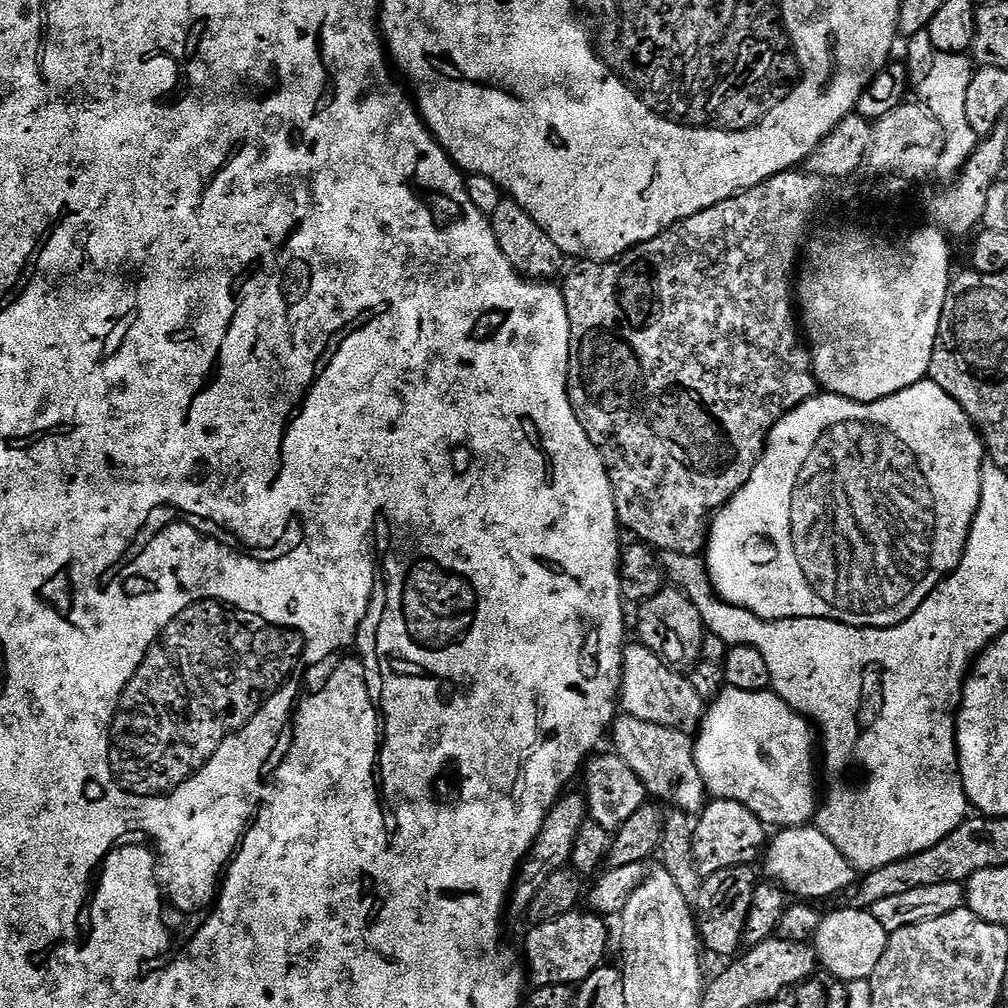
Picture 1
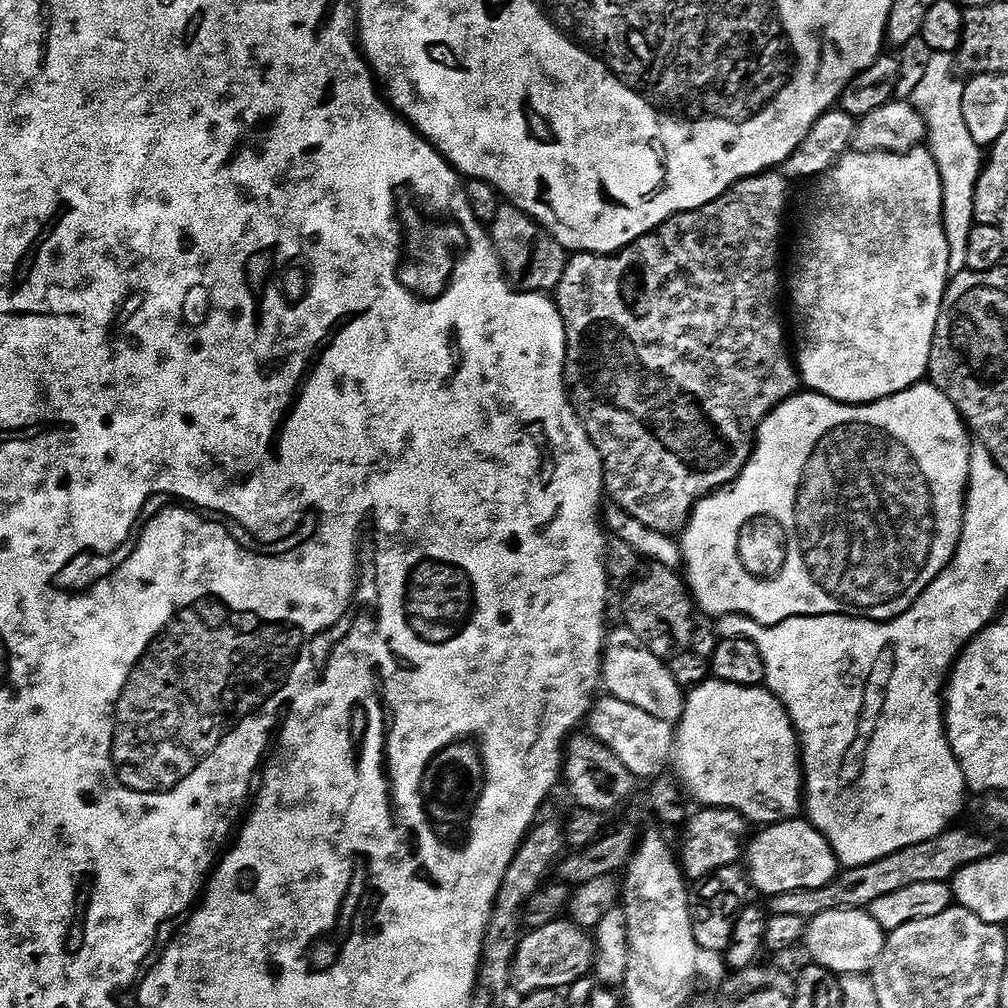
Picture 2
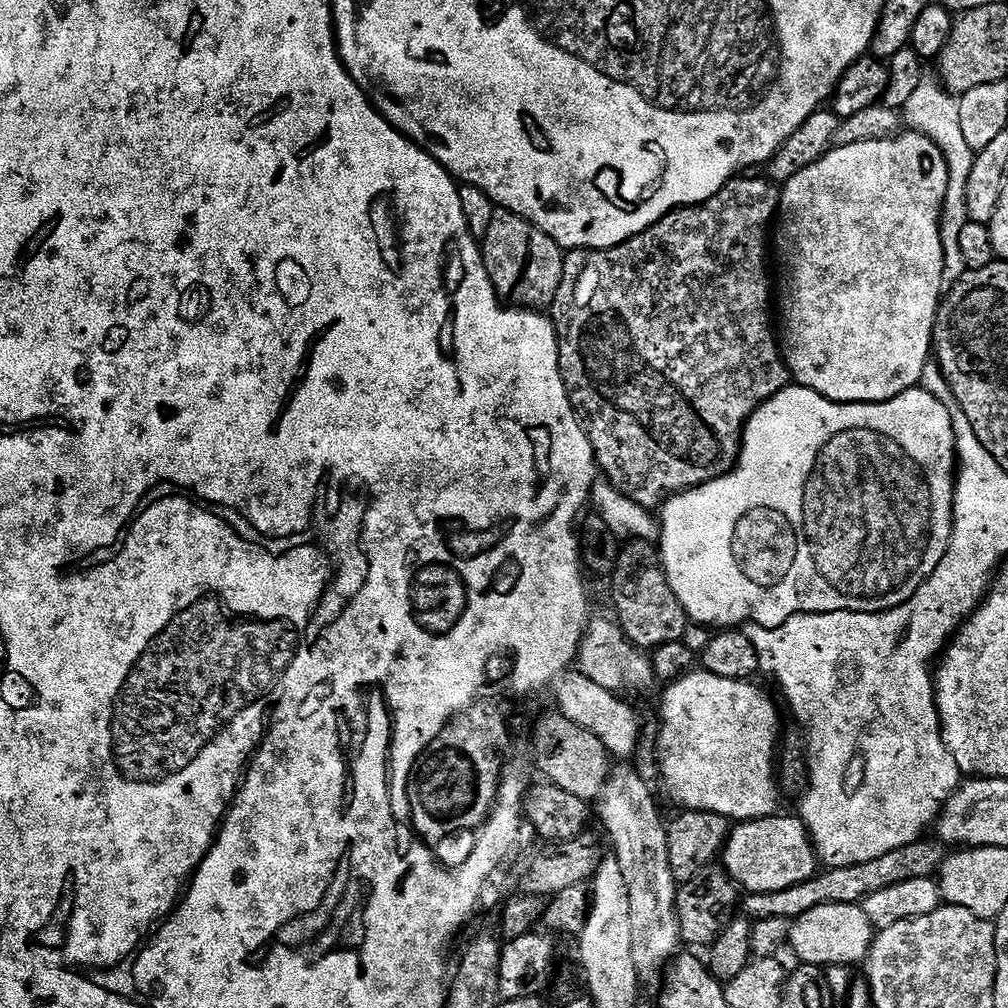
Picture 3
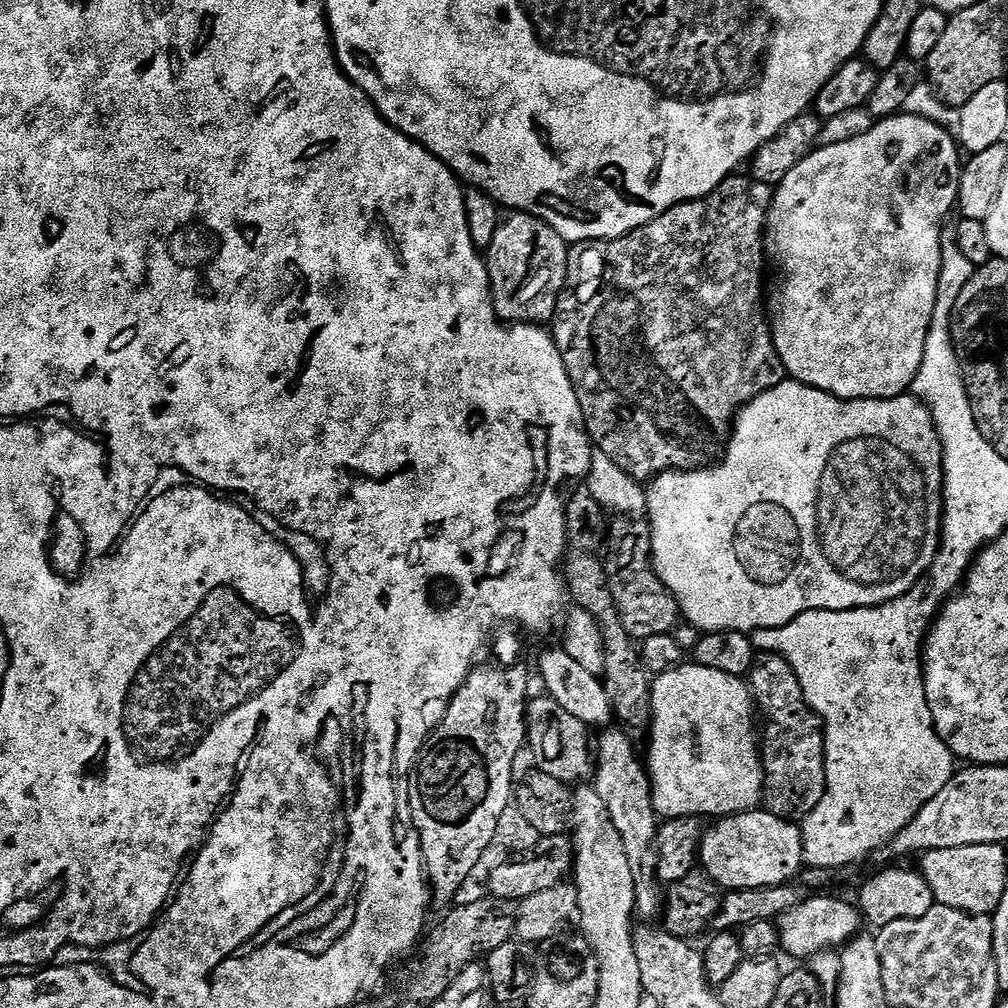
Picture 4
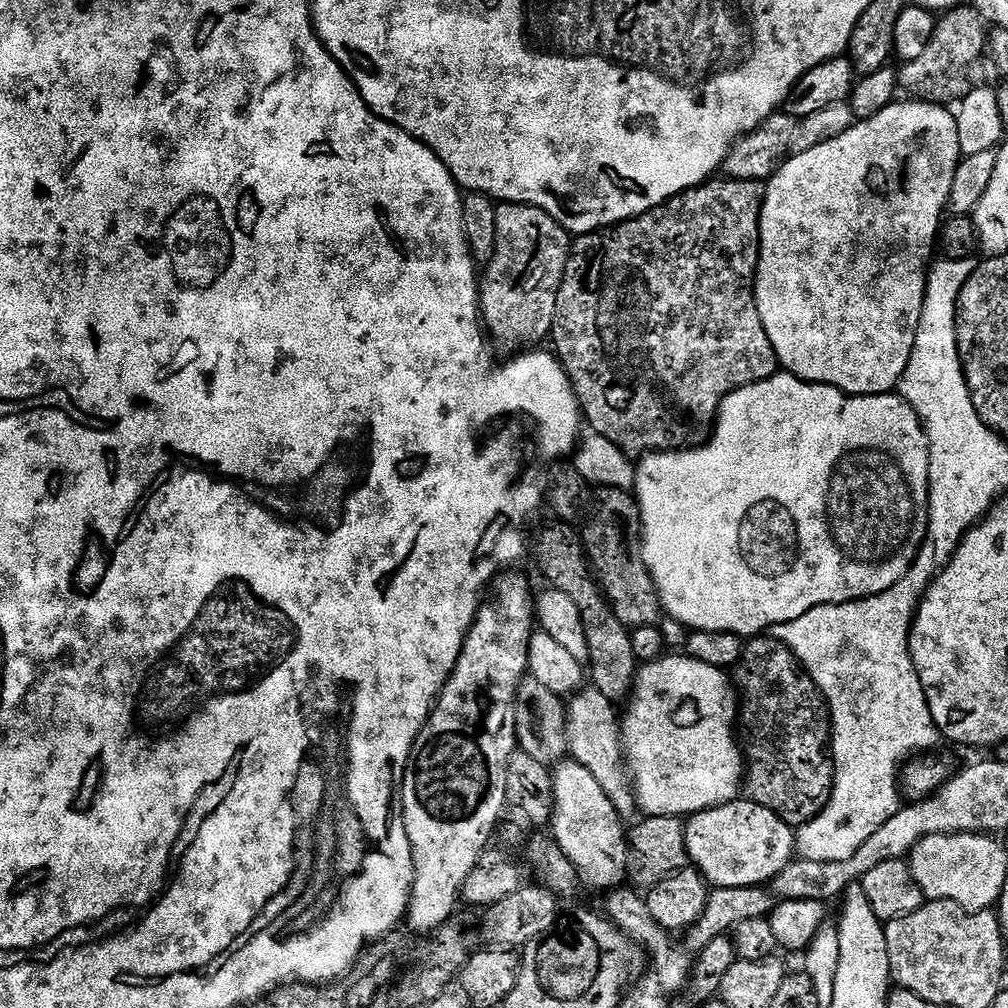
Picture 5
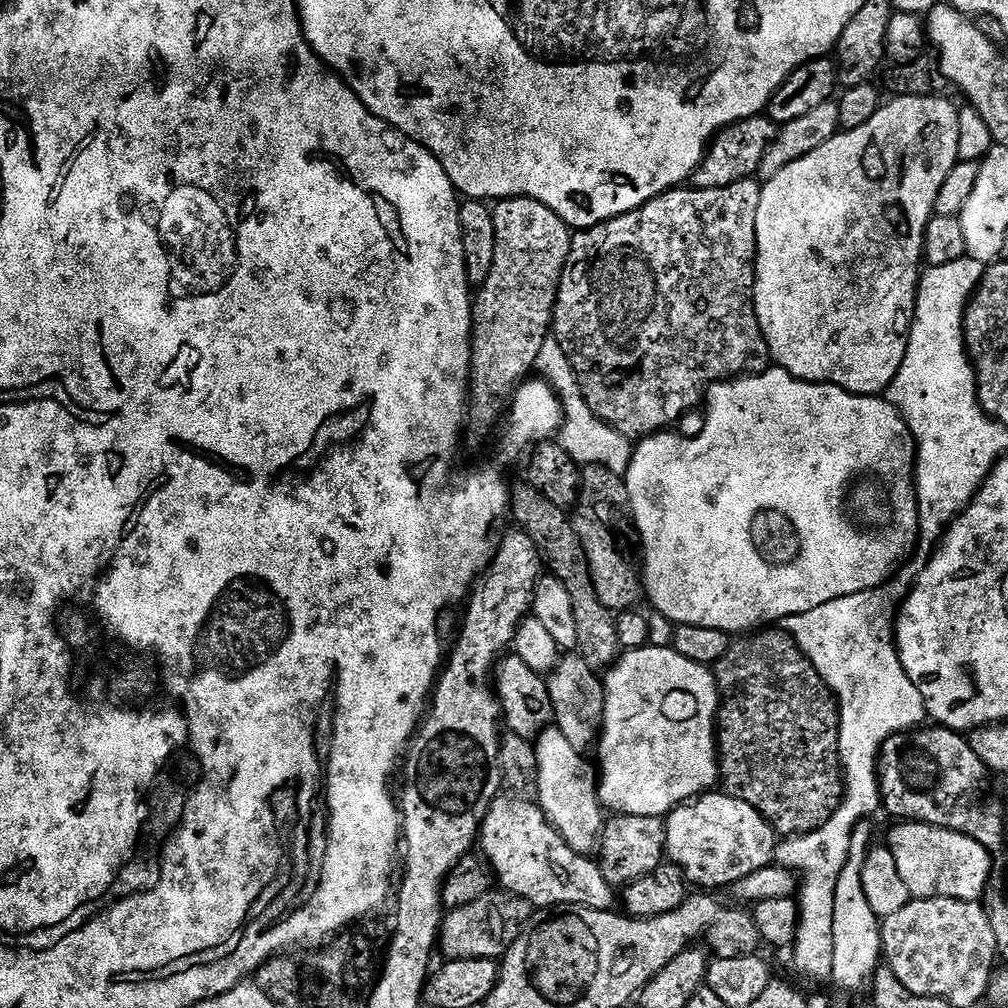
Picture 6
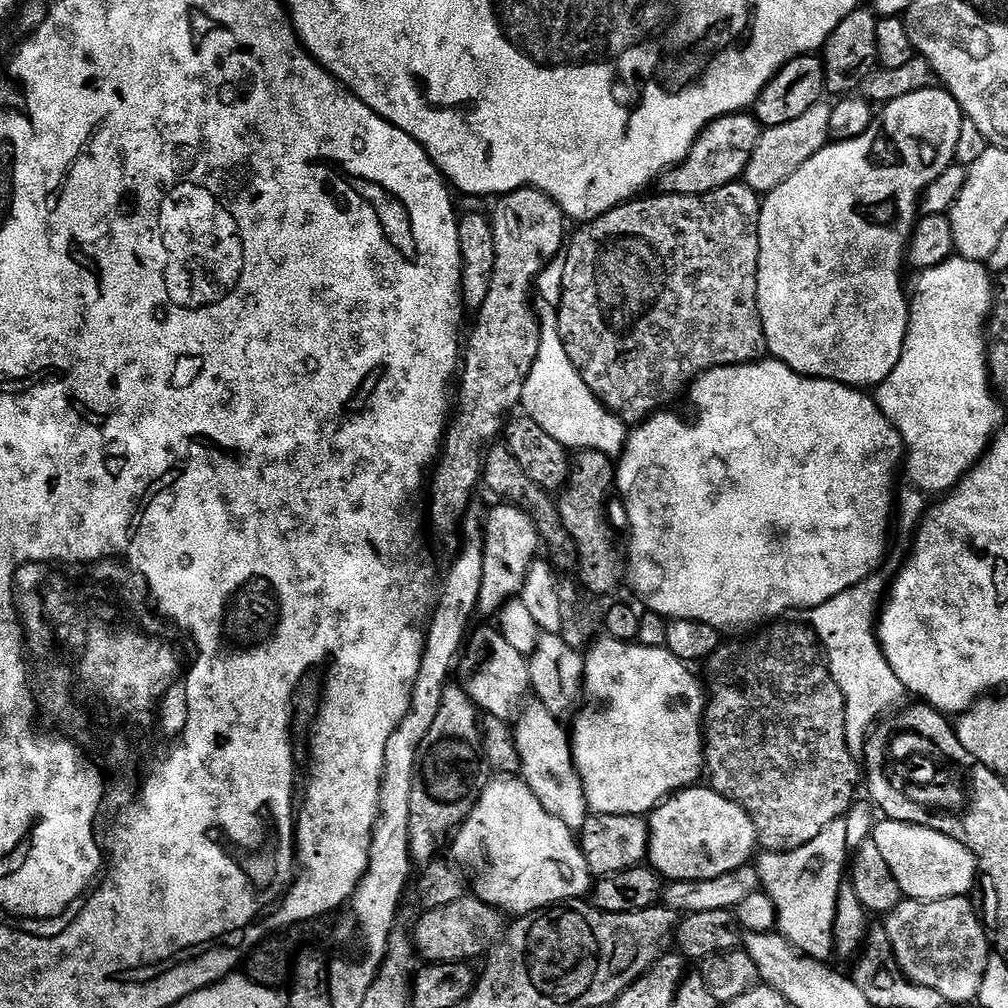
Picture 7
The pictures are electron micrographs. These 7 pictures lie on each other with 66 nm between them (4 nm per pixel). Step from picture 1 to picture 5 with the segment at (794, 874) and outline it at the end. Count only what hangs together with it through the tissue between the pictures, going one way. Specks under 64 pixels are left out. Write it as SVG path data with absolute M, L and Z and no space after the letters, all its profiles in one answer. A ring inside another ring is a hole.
M737 798L730 804L707 808L705 812L693 812L684 825L684 850L691 867L695 868L712 888L734 886L764 886L794 859L796 837L793 825L787 824L776 812L755 804L747 798Z

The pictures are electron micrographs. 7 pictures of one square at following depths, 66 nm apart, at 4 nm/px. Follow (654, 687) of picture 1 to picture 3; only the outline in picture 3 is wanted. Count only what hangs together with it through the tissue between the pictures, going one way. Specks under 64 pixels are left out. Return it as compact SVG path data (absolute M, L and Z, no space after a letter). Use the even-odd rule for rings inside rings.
M600 616L591 621L584 632L584 641L578 649L578 668L598 686L617 694L632 692L648 692L658 684L657 676L652 669L651 659L637 648L624 629L615 619L607 620Z

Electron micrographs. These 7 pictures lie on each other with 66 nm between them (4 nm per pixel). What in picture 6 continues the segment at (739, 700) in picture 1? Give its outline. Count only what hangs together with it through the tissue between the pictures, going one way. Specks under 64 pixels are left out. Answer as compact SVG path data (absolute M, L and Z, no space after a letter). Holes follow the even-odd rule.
M673 647L629 648L603 673L604 714L598 731L598 749L600 748L600 768L598 764L598 788L600 803L609 813L622 816L659 816L667 817L679 804L687 804L696 799L705 790L717 787L720 774L720 762L716 746L716 715L720 712L720 691L716 685L713 669L706 664L690 662L690 658L682 658Z

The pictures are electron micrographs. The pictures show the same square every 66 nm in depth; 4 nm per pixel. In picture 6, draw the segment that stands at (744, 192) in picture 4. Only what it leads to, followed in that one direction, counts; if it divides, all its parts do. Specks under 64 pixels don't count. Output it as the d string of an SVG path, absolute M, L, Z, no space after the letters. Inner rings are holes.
M749 178L739 180L725 188L693 188L691 186L677 186L671 192L663 192L661 196L656 196L650 202L646 202L638 210L630 210L626 214L622 214L613 220L602 222L593 228L586 228L577 231L572 238L570 246L570 254L568 261L564 267L564 273L560 276L560 286L556 290L556 308L552 312L551 331L554 333L559 346L562 348L566 358L569 360L570 366L573 368L573 374L576 375L577 384L581 388L581 394L585 398L585 402L589 404L590 410L602 422L609 424L614 431L628 437L631 441L636 442L645 436L655 436L657 432L663 432L673 427L679 416L684 416L696 403L703 401L706 396L706 389L709 384L715 384L721 380L731 380L738 376L757 376L759 372L765 372L770 367L770 357L768 354L768 343L762 334L762 326L758 322L758 314L756 313L756 303L754 302L754 290L756 289L756 231L758 230L758 202L760 201L759 183L755 184L755 179Z

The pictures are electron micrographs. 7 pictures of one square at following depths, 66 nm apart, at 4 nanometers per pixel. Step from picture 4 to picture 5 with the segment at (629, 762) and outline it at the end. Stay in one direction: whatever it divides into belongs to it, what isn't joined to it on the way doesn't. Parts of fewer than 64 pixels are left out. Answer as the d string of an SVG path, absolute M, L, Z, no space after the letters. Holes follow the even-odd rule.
M593 686L585 687L571 699L568 706L567 744L569 757L584 766L597 779L598 786L614 803L620 819L630 822L638 814L631 773L624 761L620 734L620 718L615 705Z

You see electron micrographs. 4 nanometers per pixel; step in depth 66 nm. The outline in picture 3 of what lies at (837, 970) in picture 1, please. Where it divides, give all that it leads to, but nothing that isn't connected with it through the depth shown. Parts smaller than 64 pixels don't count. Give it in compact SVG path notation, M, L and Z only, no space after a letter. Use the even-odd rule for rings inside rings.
M826 903L816 906L800 915L791 925L790 950L796 954L797 961L823 968L865 961L876 933L864 908L857 904Z

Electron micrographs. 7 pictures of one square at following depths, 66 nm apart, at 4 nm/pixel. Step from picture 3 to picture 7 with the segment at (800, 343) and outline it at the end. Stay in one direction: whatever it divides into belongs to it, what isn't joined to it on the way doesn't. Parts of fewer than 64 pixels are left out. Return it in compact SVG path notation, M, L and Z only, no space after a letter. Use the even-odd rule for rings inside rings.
M933 86L918 90L914 94L906 94L906 98L898 98L894 102L883 105L884 140L888 144L880 144L879 127L870 127L861 137L850 138L849 141L830 142L810 162L806 162L786 182L763 197L760 206L760 257L758 258L758 310L762 318L762 330L766 334L768 356L780 360L791 372L799 376L813 376L819 380L837 380L851 388L875 390L898 366L902 358L902 350L908 333L908 317L910 315L910 296L904 293L904 268L908 245L912 242L912 233L918 223L918 209L921 207L922 194L935 182L940 174L950 167L956 158L956 147L966 117L961 112L956 99L943 87Z

